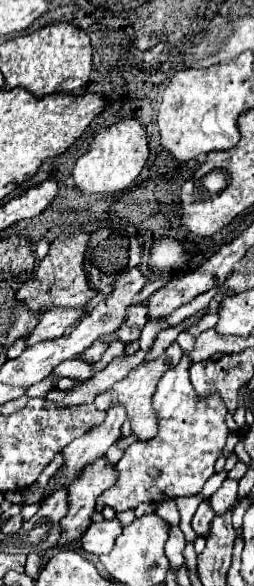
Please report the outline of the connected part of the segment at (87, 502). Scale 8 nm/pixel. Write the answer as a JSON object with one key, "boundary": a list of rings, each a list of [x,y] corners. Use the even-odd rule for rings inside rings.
{"boundary":[[[105,455],[97,459],[97,463],[89,463],[89,467],[85,467],[85,471],[73,479],[73,487],[69,487],[69,513],[61,519],[63,533],[59,545],[69,545],[87,531],[97,497],[115,481],[117,469],[107,461]]]}

